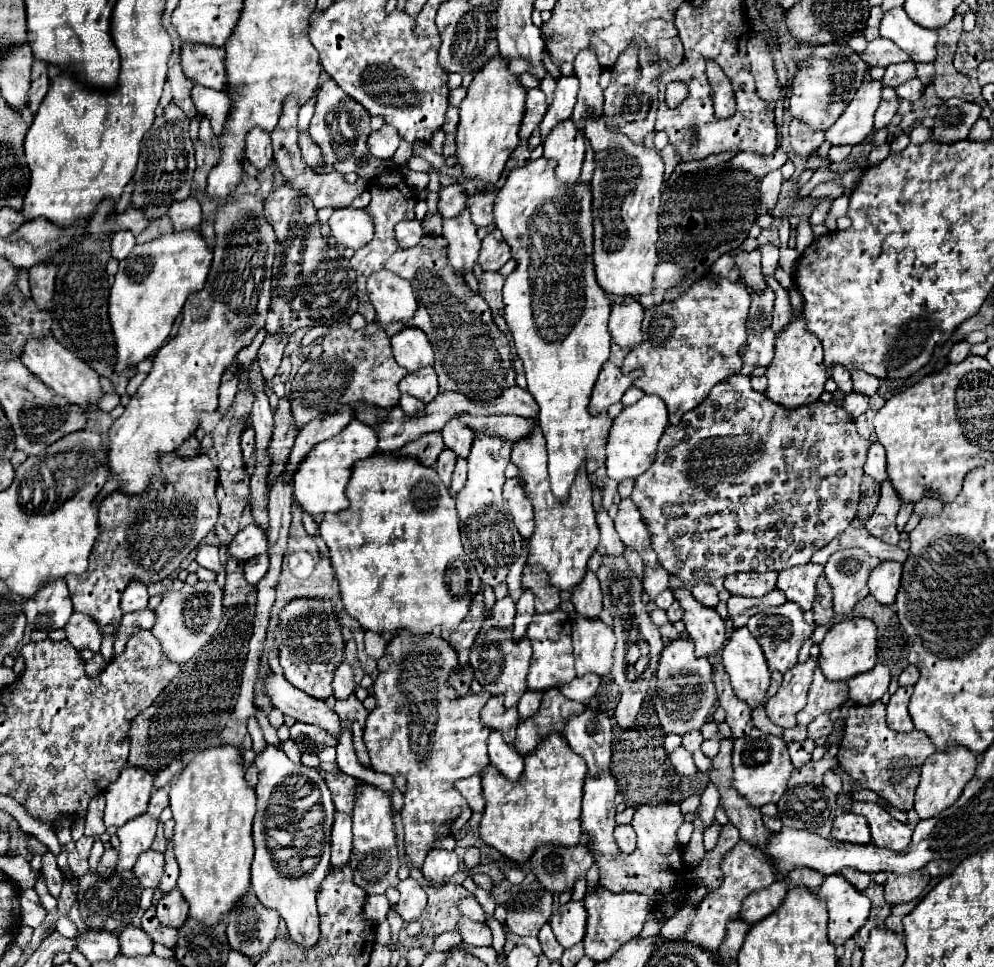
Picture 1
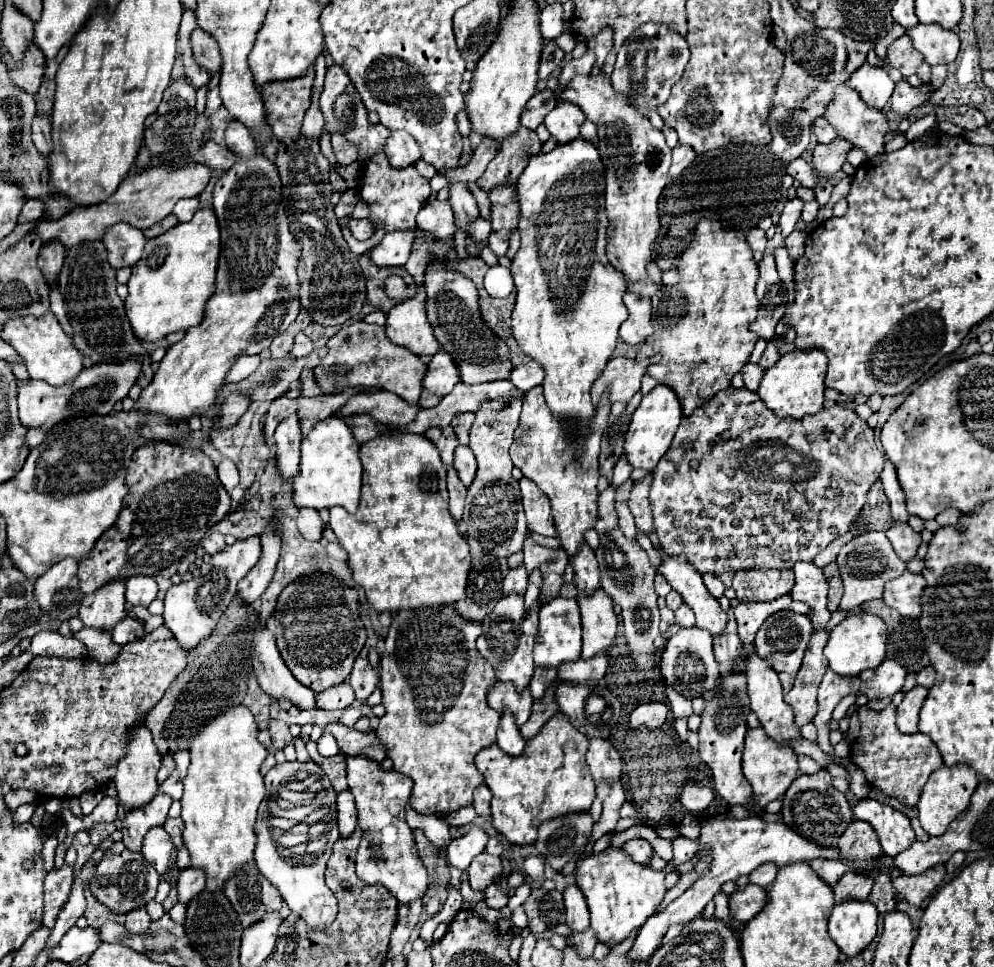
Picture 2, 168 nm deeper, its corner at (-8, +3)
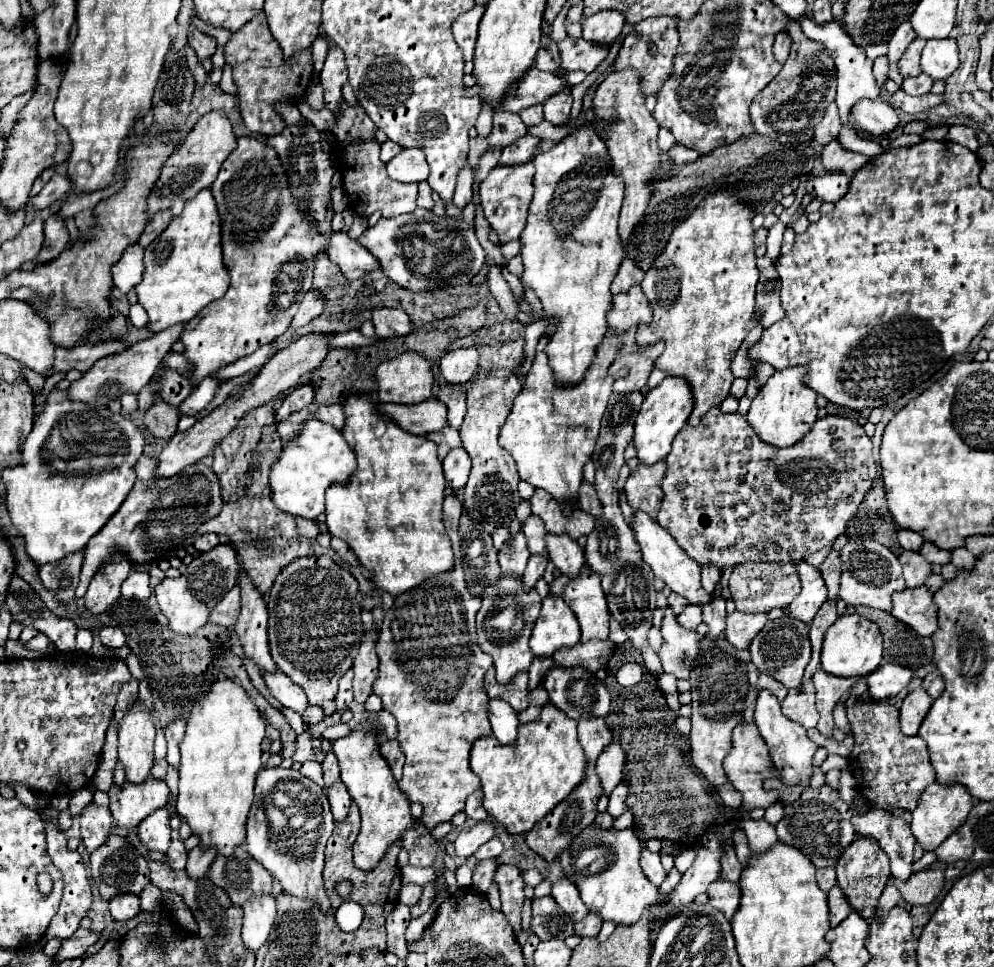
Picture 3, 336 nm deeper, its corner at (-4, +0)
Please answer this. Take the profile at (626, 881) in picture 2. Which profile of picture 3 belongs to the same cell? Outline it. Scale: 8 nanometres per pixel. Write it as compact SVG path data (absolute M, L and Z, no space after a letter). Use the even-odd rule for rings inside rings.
M587 826L559 856L559 862L565 870L565 876L579 888L581 900L585 902L587 910L595 916L615 922L617 926L633 926L645 908L657 904L659 888L645 878L639 866L639 852L641 842L631 828L627 830L601 830Z

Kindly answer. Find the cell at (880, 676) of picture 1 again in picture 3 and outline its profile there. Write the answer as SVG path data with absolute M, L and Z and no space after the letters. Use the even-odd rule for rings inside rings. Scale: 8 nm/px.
M885 662L865 678L867 692L871 694L873 700L887 700L899 694L909 684L911 678L913 678L913 672L909 668L903 668L893 662Z

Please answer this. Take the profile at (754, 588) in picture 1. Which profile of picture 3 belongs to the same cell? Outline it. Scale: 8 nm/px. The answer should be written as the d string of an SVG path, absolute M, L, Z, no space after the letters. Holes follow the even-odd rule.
M745 562L733 568L733 574L729 578L729 590L739 612L769 612L773 608L789 606L799 594L801 582L795 564Z

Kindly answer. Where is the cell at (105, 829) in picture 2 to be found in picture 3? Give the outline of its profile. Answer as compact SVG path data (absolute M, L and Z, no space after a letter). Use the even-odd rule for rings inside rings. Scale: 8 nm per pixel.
M87 806L81 814L81 838L87 854L93 854L111 834L113 828L113 816L103 806Z

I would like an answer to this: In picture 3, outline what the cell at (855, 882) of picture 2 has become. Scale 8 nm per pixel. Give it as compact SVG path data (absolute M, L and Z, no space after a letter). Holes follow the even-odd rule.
M839 886L829 890L827 900L829 900L829 910L831 910L831 926L837 926L845 916L851 914L851 904Z

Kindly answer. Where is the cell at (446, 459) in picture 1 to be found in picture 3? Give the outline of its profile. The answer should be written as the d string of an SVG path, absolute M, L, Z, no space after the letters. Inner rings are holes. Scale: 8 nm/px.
M447 490L443 502L443 524L453 542L453 572L435 576L415 590L397 596L395 604L385 614L379 640L375 644L379 656L379 676L373 684L373 692L383 700L383 708L395 716L397 740L401 744L401 750L405 752L405 766L399 788L409 796L411 802L423 804L421 822L427 828L433 828L439 822L449 822L453 814L465 808L467 796L479 788L479 778L469 768L469 750L475 740L493 734L487 712L489 696L483 690L483 676L493 666L493 660L485 652L481 652L477 644L475 614L481 608L481 600L469 594L461 566L461 538L457 534L461 508L461 498Z

